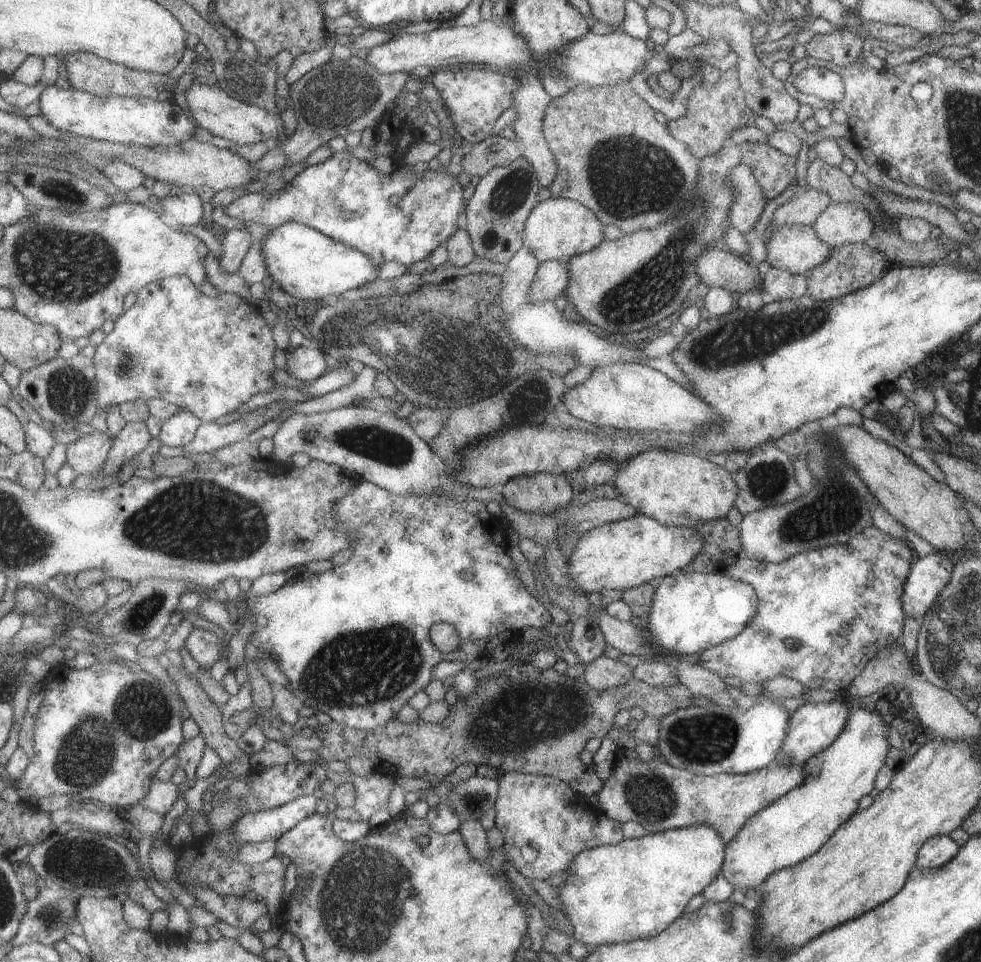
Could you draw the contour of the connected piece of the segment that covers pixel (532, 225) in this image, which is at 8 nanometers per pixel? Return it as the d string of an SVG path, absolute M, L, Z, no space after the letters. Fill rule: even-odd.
M549 197L537 203L524 222L522 244L530 248L539 263L548 260L565 260L589 252L603 239L605 225L581 203L571 199Z

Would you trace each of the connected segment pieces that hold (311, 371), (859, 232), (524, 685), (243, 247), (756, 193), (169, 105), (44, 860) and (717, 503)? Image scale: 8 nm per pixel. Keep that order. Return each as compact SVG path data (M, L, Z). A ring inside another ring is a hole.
M319 346L289 348L285 351L285 372L292 378L308 383L326 371L330 361Z
M831 203L815 217L811 228L828 247L836 247L845 243L870 243L872 222L863 207Z
M518 663L499 671L496 675L478 680L478 685L464 697L457 697L453 705L448 706L448 714L439 723L428 723L416 719L403 723L391 719L387 724L374 729L352 729L334 723L328 719L325 724L317 724L312 729L322 746L316 750L319 764L330 760L346 761L349 757L358 756L370 760L376 772L389 774L394 778L421 778L427 784L436 785L445 776L463 762L474 765L493 767L498 773L513 771L528 775L547 775L566 782L578 795L584 798L596 795L603 781L591 772L591 767L582 764L579 753L589 739L605 735L608 724L621 709L639 706L645 715L663 718L677 709L693 707L693 694L688 688L679 684L667 688L652 687L645 681L631 679L621 682L604 691L591 688L585 681L560 674L553 667L540 669L531 663Z
M248 227L231 229L221 241L219 265L229 274L239 272L243 259L247 256L253 244L254 239L248 231Z
M736 164L727 173L727 182L733 188L733 200L728 208L728 222L740 233L752 230L763 206L768 200L762 195L761 187L753 178L750 168Z
M57 84L49 85L40 94L39 108L47 122L61 132L144 147L182 143L193 136L197 125L191 124L187 114L173 101L124 96L102 97L73 86L64 89Z
M56 832L47 840L33 845L26 861L50 884L79 897L103 898L127 894L131 884L137 882L143 874L138 859L127 846L100 832L95 832L95 842L71 840L69 836Z
M652 450L628 458L617 464L616 473L611 481L619 498L630 504L638 513L651 517L659 524L692 529L701 523L725 519L729 509L734 506L737 494L732 474L725 470L721 462L691 453L673 451Z

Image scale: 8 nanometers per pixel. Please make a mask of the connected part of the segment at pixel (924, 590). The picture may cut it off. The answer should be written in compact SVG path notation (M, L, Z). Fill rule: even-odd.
M941 552L913 561L900 596L902 613L920 622L949 582L953 567L953 558Z

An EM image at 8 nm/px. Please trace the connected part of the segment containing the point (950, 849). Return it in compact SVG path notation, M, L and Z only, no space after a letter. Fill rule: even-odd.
M949 835L929 837L916 852L914 866L927 870L939 868L957 854L959 847Z

